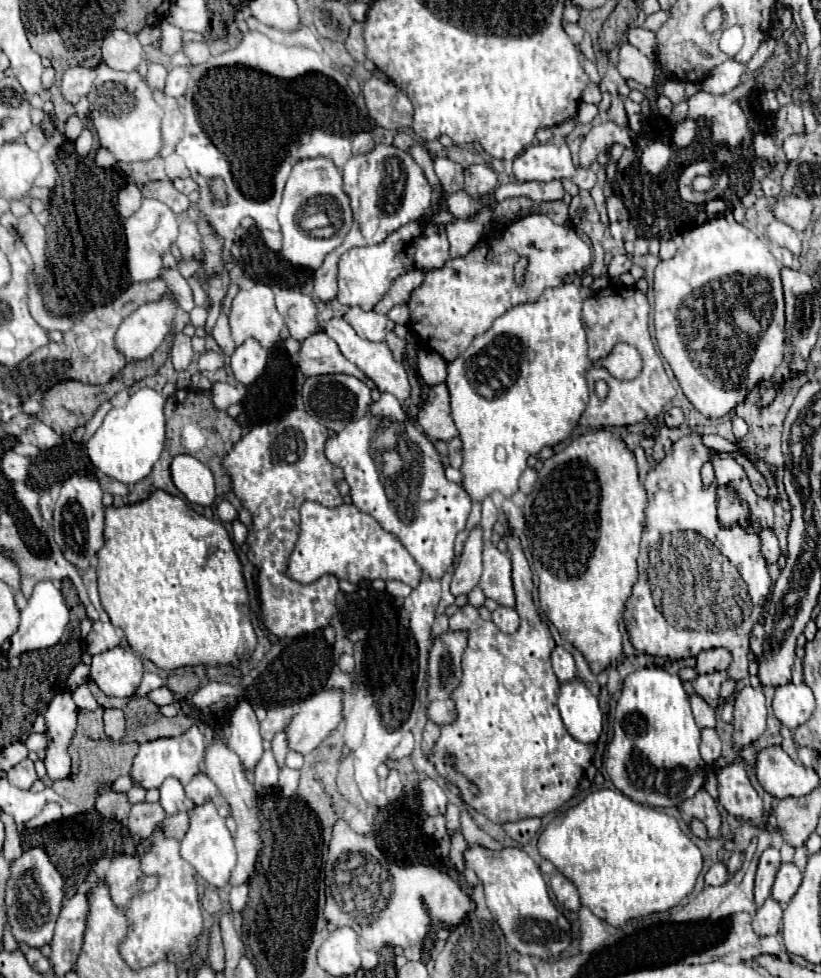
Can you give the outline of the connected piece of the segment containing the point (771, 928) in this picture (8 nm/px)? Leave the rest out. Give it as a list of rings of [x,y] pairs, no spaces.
[[[768,898],[754,916],[754,922],[752,922],[754,932],[760,936],[770,936],[778,932],[780,924],[782,924],[782,908],[776,900]]]

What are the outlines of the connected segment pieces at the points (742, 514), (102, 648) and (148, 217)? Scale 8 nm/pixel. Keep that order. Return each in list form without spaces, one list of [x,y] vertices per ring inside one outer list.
[[[718,488],[720,496],[720,522],[724,526],[730,526],[734,522],[748,522],[748,508],[744,506],[742,500],[736,498],[736,494],[730,488]]]
[[[96,620],[92,624],[92,630],[90,634],[86,636],[86,652],[88,654],[100,654],[100,652],[106,652],[106,650],[112,650],[120,644],[120,640],[124,638],[124,632],[116,626],[112,626],[110,622],[100,622]]]
[[[144,198],[142,206],[124,222],[126,232],[126,262],[128,272],[134,282],[146,282],[158,278],[158,272],[162,268],[162,254],[170,250],[170,244],[176,242],[178,236],[178,216],[160,200]]]

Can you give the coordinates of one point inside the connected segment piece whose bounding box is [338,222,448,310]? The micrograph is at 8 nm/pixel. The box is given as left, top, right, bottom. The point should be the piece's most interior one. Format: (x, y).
(364, 274)

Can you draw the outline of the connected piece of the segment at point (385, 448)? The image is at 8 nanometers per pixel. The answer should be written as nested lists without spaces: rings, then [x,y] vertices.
[[[382,394],[380,400],[368,406],[368,412],[358,422],[350,422],[344,430],[330,436],[324,452],[334,466],[342,468],[344,480],[350,486],[354,506],[358,506],[358,510],[362,512],[372,514],[388,532],[392,532],[416,558],[424,574],[428,574],[430,578],[442,578],[442,574],[454,560],[454,540],[458,532],[466,528],[472,502],[462,484],[450,482],[446,478],[436,446],[432,444],[432,440],[428,440],[424,430],[418,428],[416,422],[404,412],[402,402],[392,394]]]

